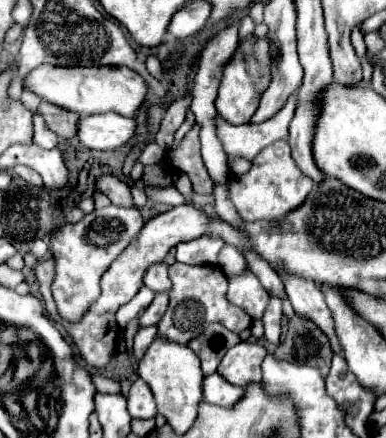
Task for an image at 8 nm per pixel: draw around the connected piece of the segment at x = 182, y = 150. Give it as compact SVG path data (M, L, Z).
M195 125L171 153L171 169L185 173L191 179L195 193L209 195L215 191L215 181L207 173L199 149L199 125Z

